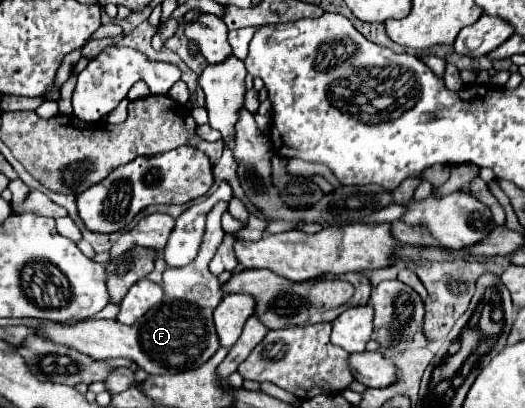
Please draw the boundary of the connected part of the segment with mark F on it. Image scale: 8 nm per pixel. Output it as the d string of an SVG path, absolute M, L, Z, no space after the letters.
M227 202L217 204L205 222L205 234L197 258L187 268L167 268L163 272L161 288L165 292L159 306L151 308L139 322L125 326L115 320L85 320L73 326L61 326L57 322L41 320L35 332L47 332L51 342L67 344L95 360L129 358L147 374L177 374L205 364L217 350L219 338L213 324L213 310L223 300L221 284L209 272L209 262L215 256L225 232L221 230L221 216L227 212Z

